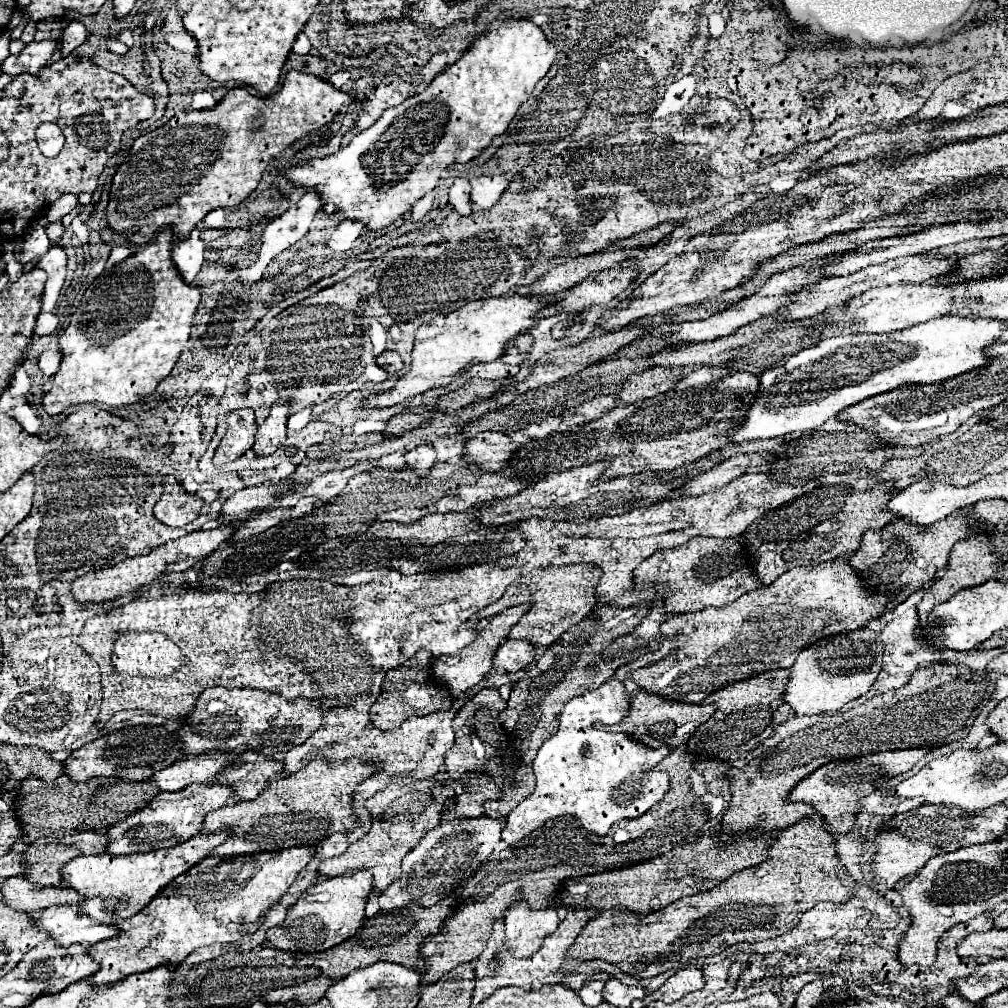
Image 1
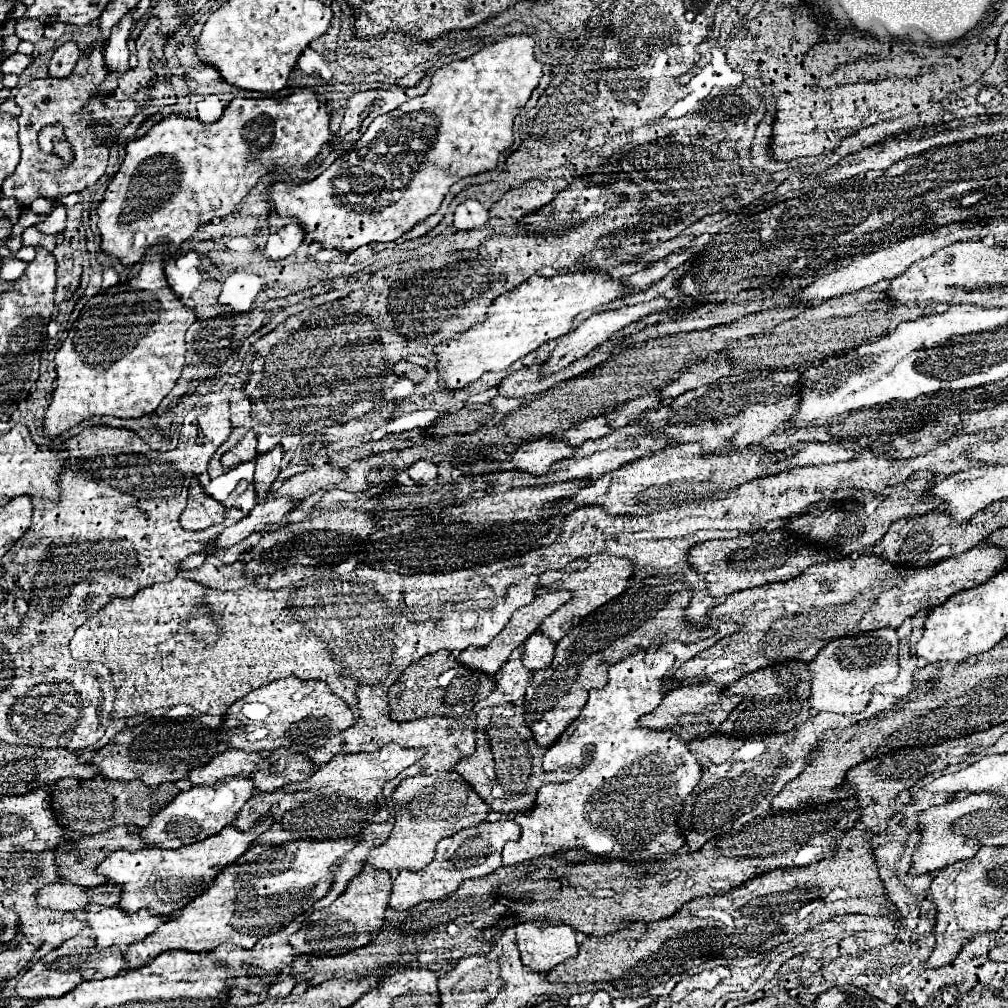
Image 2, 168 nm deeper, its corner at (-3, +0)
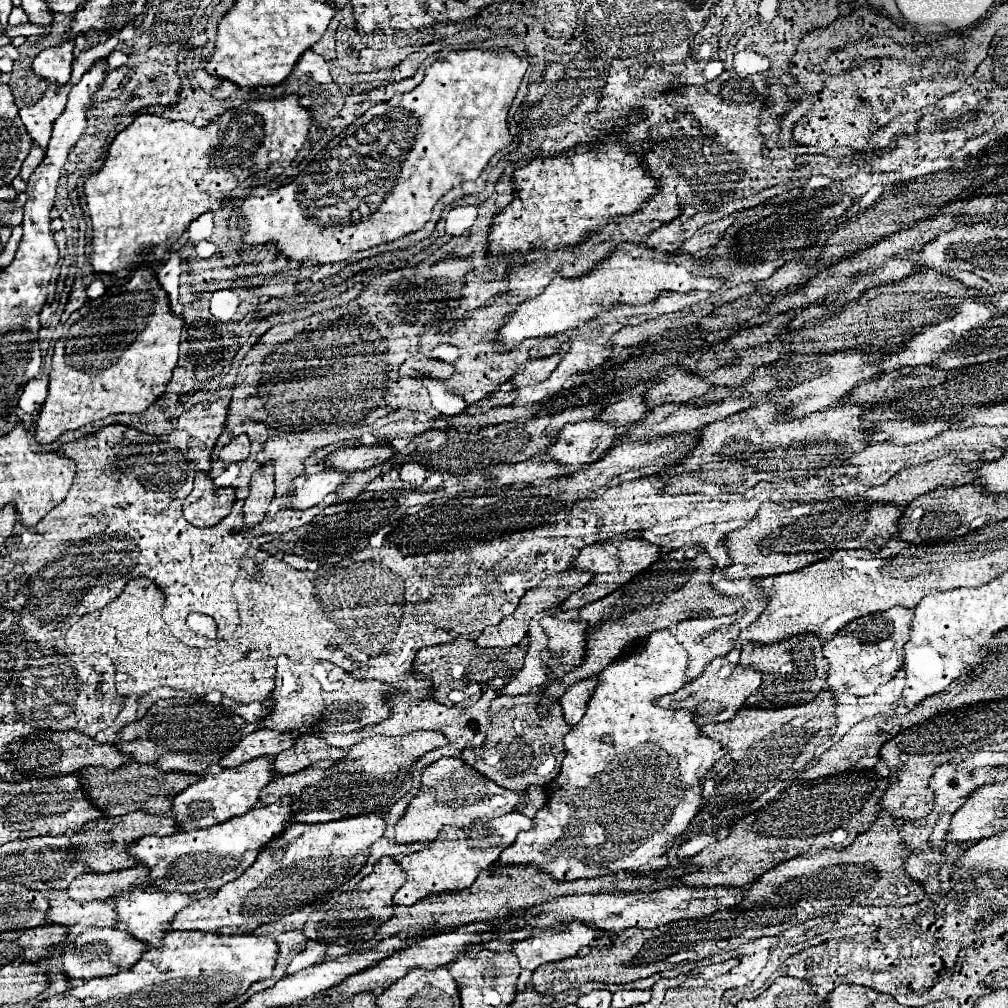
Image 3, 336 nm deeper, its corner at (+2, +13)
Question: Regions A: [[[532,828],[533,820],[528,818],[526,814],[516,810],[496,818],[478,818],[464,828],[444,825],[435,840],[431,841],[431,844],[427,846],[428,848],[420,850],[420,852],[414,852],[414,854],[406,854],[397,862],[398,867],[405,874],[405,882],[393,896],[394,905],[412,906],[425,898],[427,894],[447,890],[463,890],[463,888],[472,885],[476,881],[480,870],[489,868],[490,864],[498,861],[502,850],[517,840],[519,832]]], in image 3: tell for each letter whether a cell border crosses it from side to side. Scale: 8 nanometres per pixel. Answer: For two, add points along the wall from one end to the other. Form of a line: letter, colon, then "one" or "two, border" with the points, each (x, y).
A: one

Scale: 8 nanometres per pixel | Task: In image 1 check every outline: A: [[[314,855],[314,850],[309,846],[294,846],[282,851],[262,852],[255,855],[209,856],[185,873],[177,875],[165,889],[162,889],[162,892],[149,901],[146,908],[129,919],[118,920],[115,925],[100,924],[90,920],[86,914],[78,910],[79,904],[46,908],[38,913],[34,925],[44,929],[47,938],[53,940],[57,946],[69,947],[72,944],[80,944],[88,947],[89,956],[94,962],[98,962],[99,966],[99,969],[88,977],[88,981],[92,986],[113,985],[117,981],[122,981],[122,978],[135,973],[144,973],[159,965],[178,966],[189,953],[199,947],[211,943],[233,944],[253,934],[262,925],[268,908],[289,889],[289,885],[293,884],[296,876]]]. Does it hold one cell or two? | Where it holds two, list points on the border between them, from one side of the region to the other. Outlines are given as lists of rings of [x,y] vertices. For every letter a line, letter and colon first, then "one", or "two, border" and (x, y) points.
A: two, border (115, 925), (118, 932), (115, 936), (99, 940), (88, 948)

